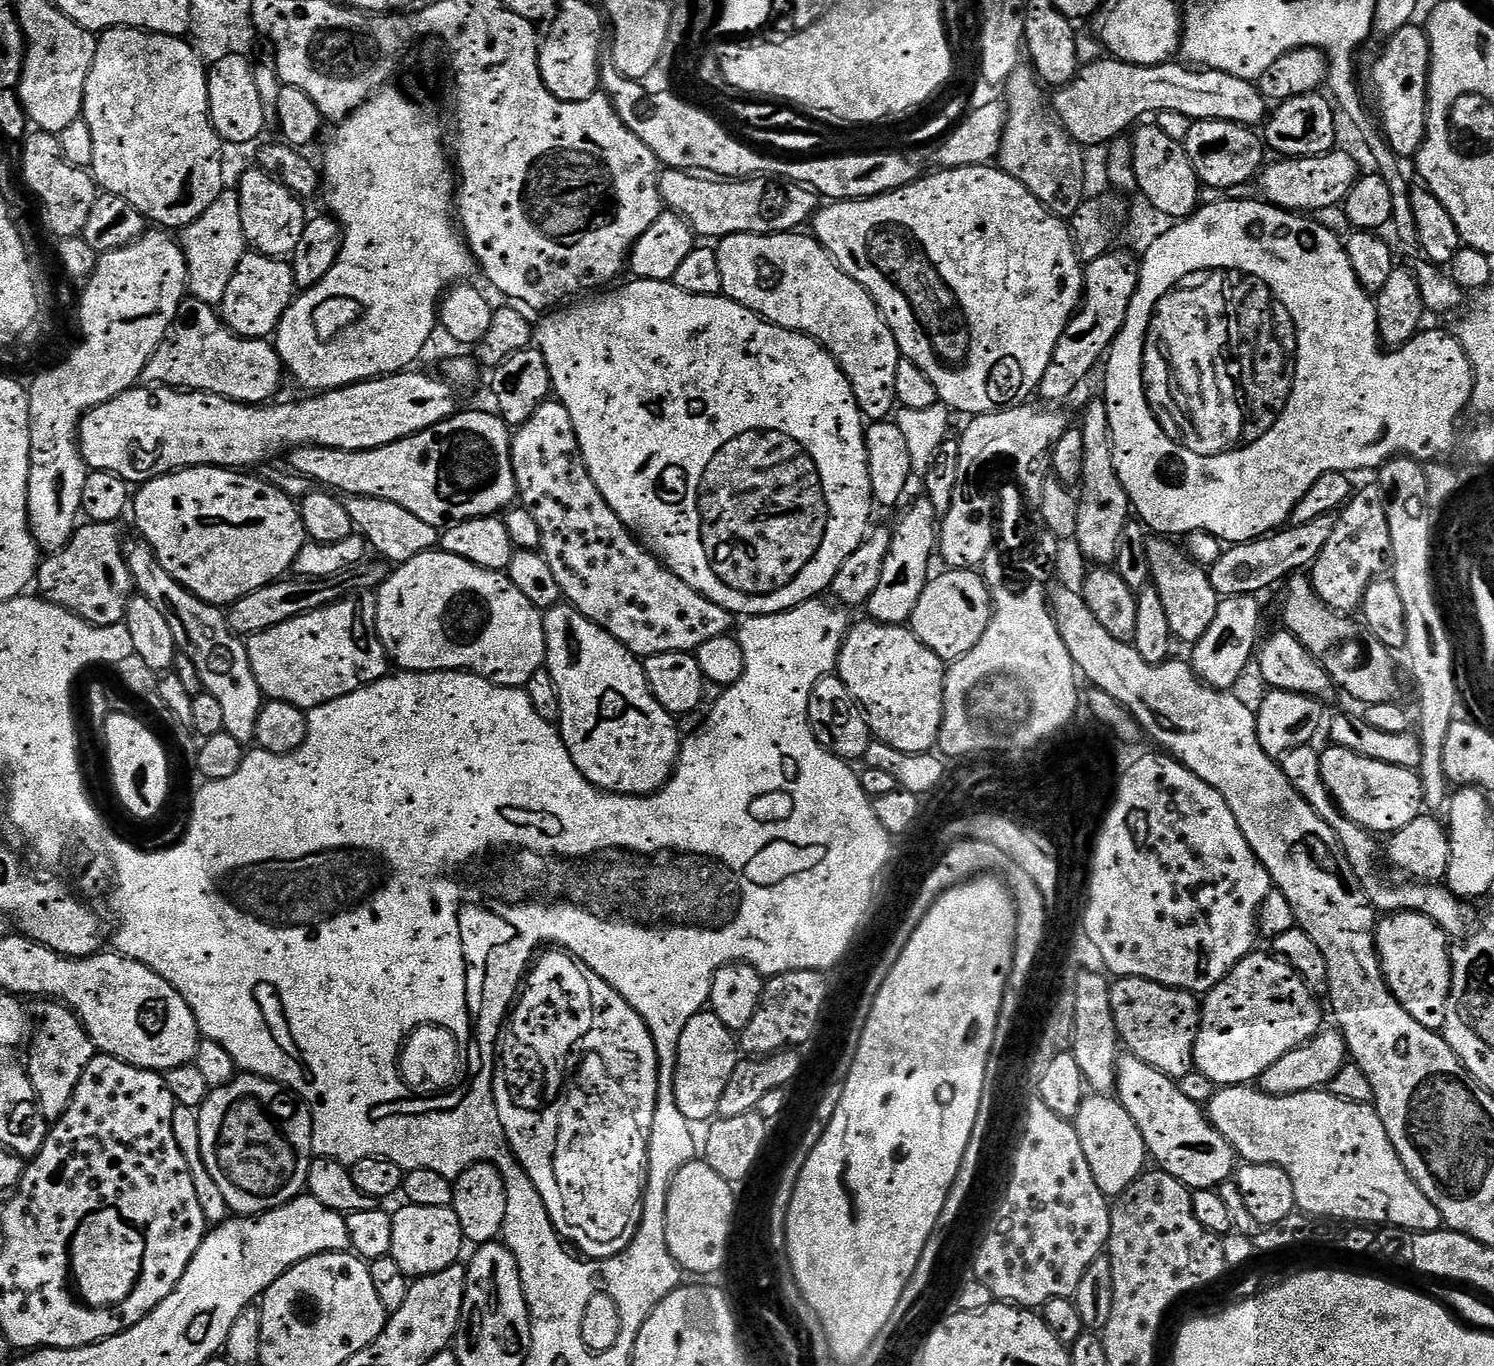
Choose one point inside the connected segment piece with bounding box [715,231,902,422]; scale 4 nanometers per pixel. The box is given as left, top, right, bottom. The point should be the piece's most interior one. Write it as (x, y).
(791, 280)

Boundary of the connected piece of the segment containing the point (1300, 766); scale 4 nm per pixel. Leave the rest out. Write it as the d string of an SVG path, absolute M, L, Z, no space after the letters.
M1305 746L1298 750L1290 750L1282 757L1282 767L1290 786L1294 786L1294 790L1298 790L1298 794L1313 808L1318 814L1318 818L1325 820L1338 834L1346 858L1354 870L1354 874L1360 879L1360 885L1363 886L1364 893L1370 898L1370 902L1377 913L1417 912L1433 920L1442 931L1448 933L1449 937L1456 938L1456 935L1468 924L1468 912L1463 908L1465 905L1462 900L1450 892L1447 887L1440 884L1421 884L1419 882L1395 884L1394 881L1387 880L1376 869L1377 837L1340 815L1340 809L1337 808L1336 801L1332 799L1332 795L1328 793L1328 787L1324 785L1320 752L1317 749L1314 750L1312 746Z

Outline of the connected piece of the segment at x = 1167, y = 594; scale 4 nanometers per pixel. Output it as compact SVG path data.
M1168 538L1149 539L1148 557L1152 571L1150 584L1162 598L1162 607L1166 609L1173 637L1191 646L1197 644L1206 630L1210 630L1210 622L1214 622L1221 597L1217 596L1205 565L1195 564L1176 544L1179 543Z

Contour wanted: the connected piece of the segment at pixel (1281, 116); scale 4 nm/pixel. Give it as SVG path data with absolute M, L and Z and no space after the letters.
M1315 91L1315 92L1307 92L1306 94L1302 94L1301 96L1292 96L1290 97L1289 100L1279 101L1279 103L1277 103L1275 107L1271 109L1270 115L1267 117L1267 119L1265 119L1262 125L1262 139L1265 145L1267 145L1269 149L1271 149L1271 151L1273 148L1274 151L1280 152L1276 154L1279 154L1281 157L1284 157L1284 158L1303 158L1306 156L1325 156L1326 153L1333 151L1333 149L1337 147L1336 116L1338 120L1338 112L1337 112L1337 109L1334 107L1333 101L1329 99L1327 95L1324 95L1325 97L1320 95L1324 95L1324 94L1321 94L1319 91Z

